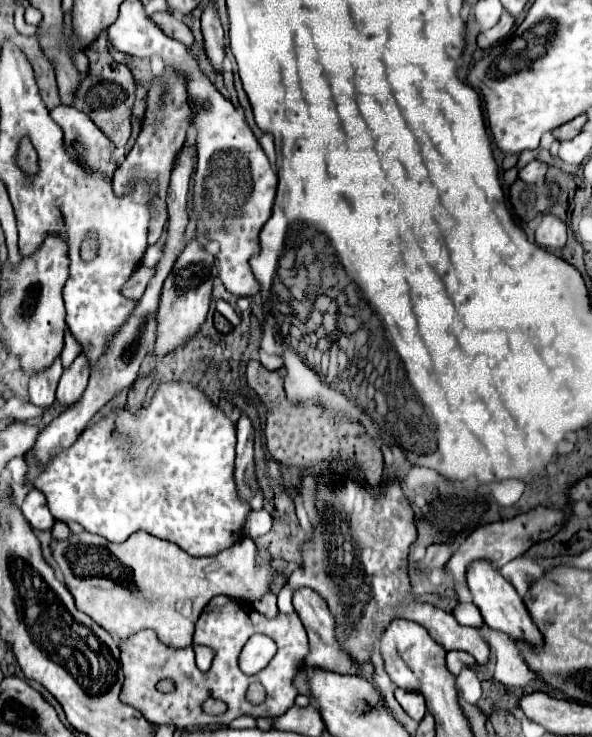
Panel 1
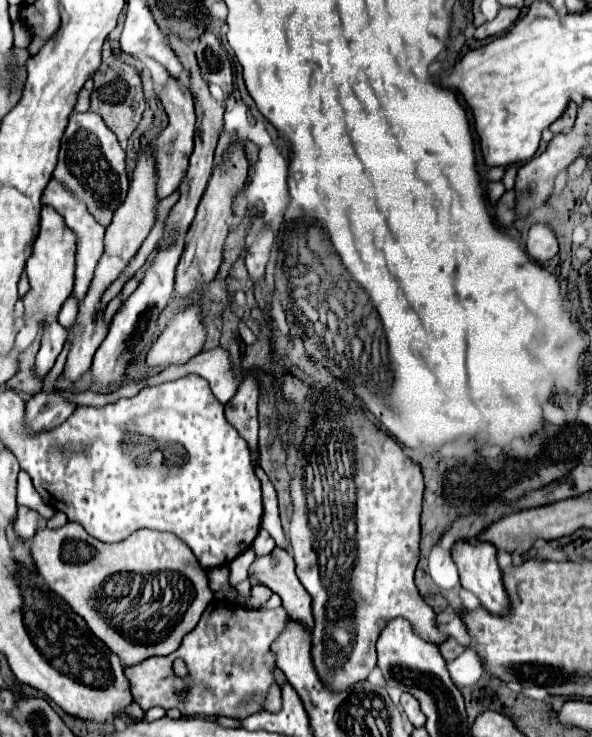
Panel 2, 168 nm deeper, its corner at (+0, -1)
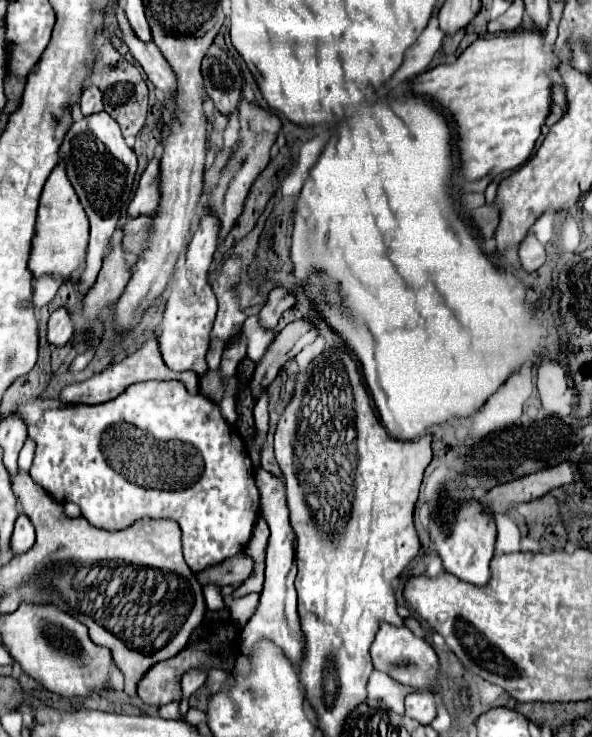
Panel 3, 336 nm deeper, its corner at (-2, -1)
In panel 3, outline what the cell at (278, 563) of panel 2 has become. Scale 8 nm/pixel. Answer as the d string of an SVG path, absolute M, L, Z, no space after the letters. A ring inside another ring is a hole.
M234 556L234 558L226 558L220 564L204 568L202 572L196 574L196 578L202 586L208 586L208 584L238 586L250 576L250 572L252 572L252 560L248 556Z

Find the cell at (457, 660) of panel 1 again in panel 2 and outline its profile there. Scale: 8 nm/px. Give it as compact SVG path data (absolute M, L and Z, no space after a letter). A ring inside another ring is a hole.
M448 638L444 644L440 644L440 652L442 652L442 656L444 656L444 660L454 660L454 658L458 658L462 652L464 652L464 648L454 640L454 638Z

